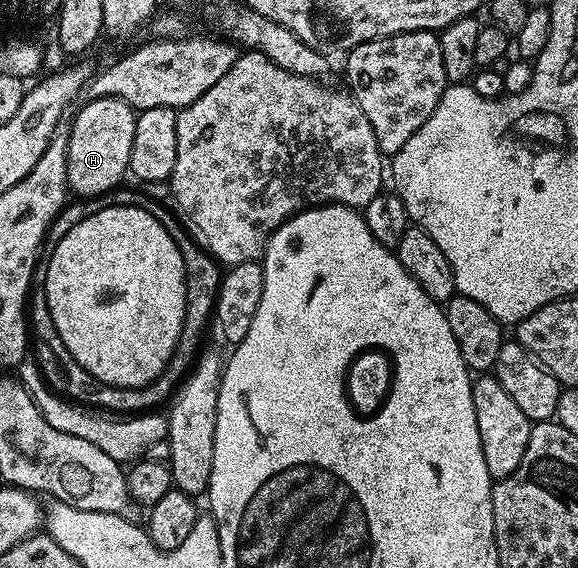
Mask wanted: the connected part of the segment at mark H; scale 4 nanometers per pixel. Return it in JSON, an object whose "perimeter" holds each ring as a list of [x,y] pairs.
{"perimeter":[[[88,99],[67,132],[68,190],[76,197],[104,197],[117,190],[129,174],[137,112],[125,99]]]}

